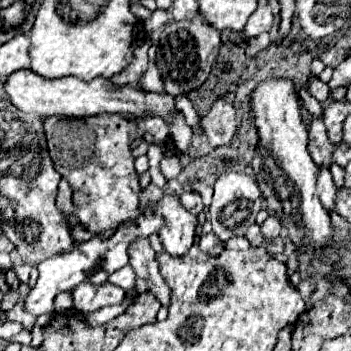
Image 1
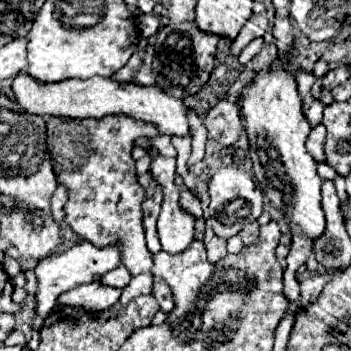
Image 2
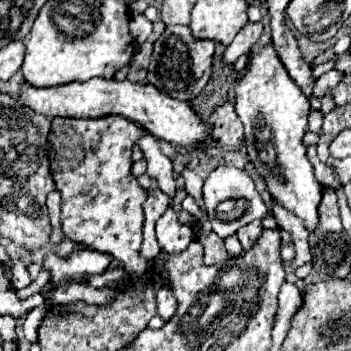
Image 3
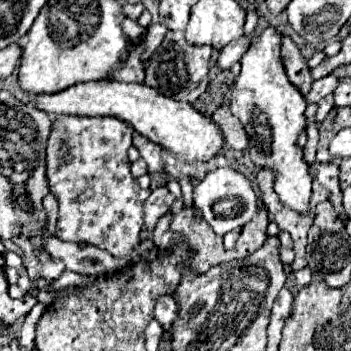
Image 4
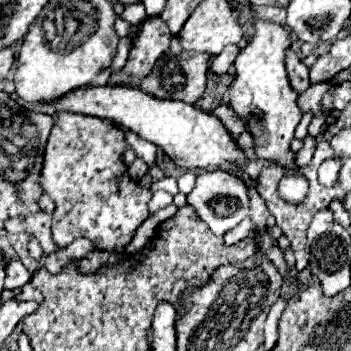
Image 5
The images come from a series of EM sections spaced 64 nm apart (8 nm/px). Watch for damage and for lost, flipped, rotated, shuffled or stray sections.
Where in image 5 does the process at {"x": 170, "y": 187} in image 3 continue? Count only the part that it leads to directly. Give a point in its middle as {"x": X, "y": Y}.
{"x": 147, "y": 151}

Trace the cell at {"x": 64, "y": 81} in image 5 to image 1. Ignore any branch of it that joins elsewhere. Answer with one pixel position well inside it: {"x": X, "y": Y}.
{"x": 99, "y": 49}

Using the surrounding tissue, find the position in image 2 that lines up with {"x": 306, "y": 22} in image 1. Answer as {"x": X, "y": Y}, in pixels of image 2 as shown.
{"x": 306, "y": 22}

